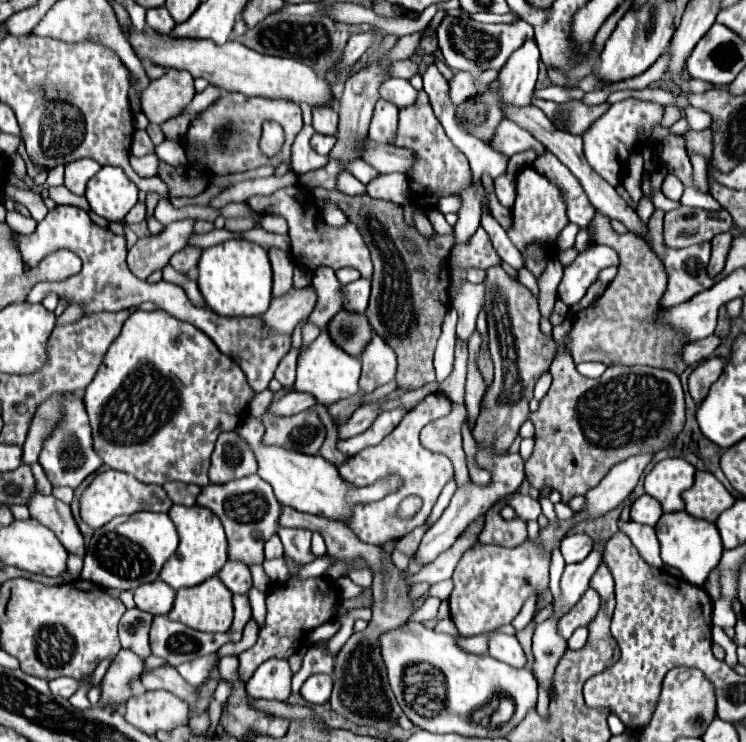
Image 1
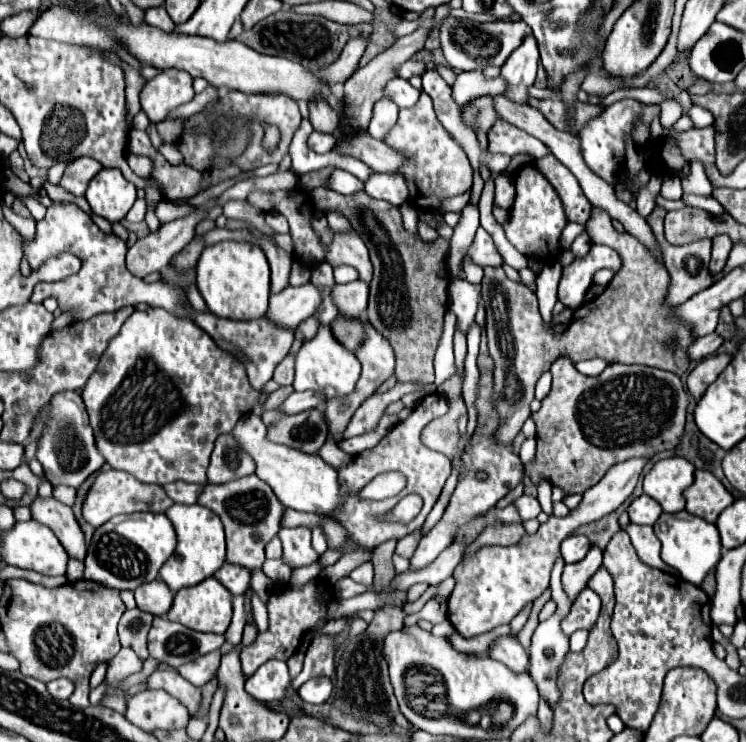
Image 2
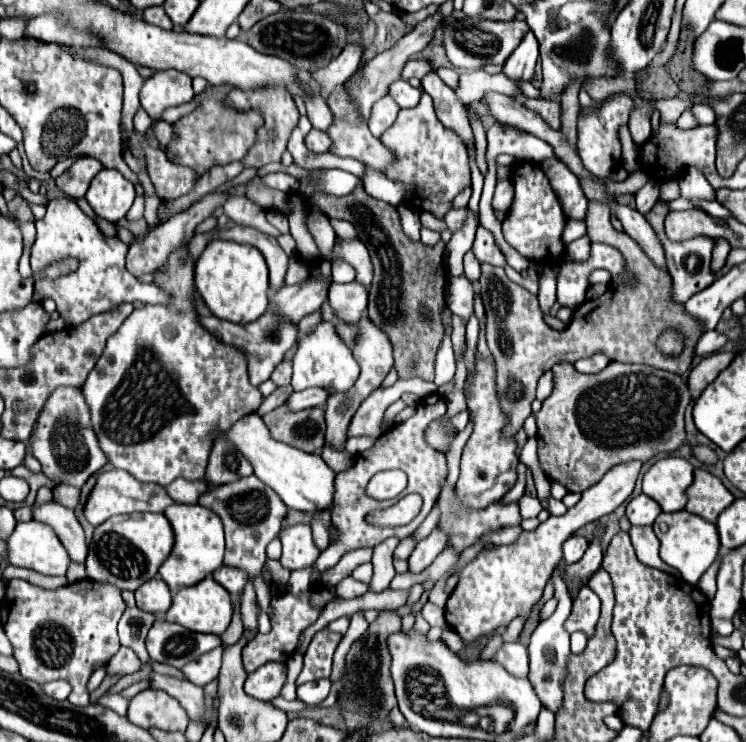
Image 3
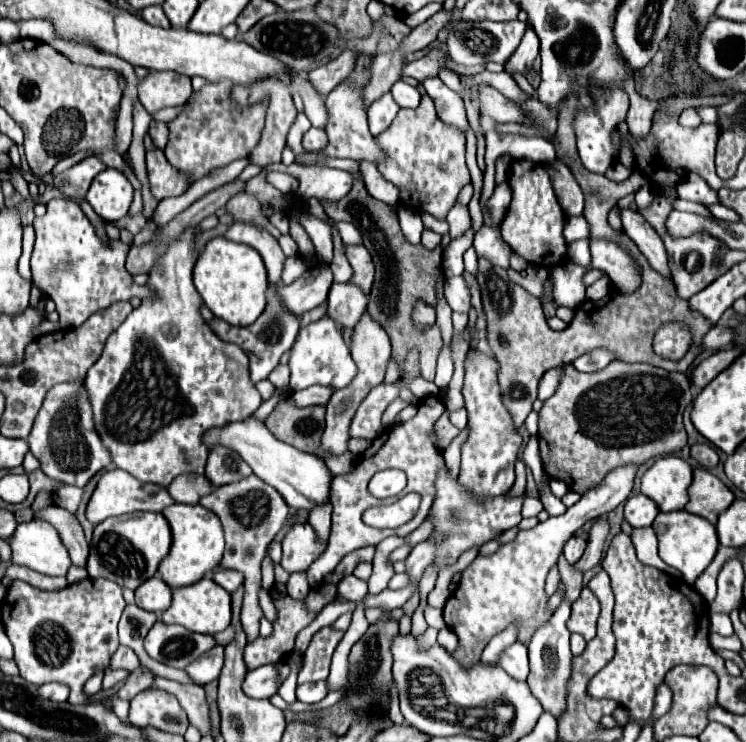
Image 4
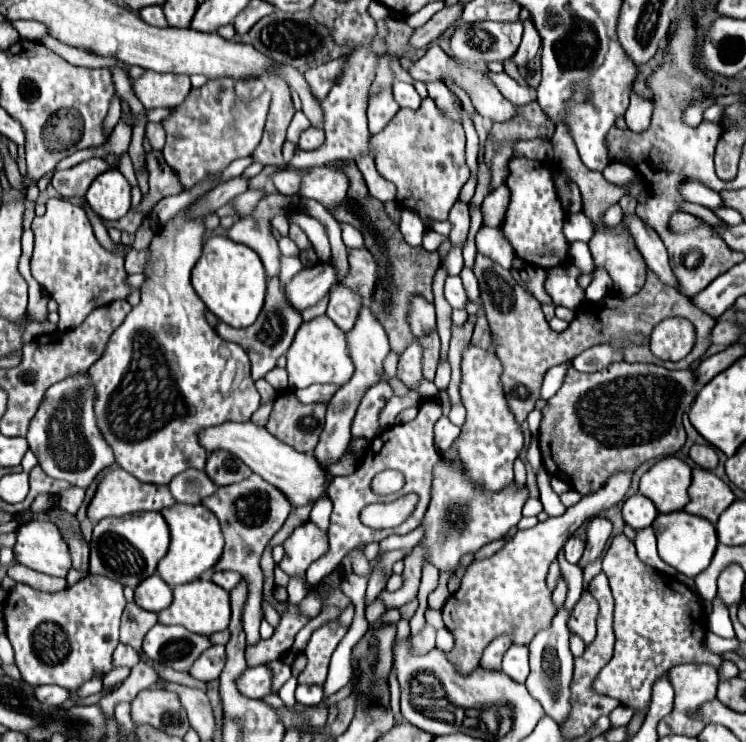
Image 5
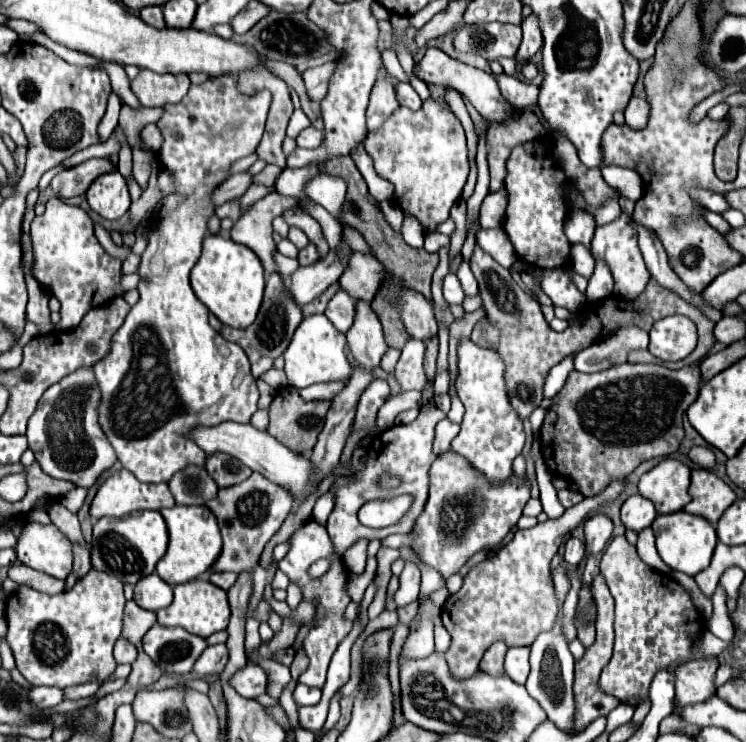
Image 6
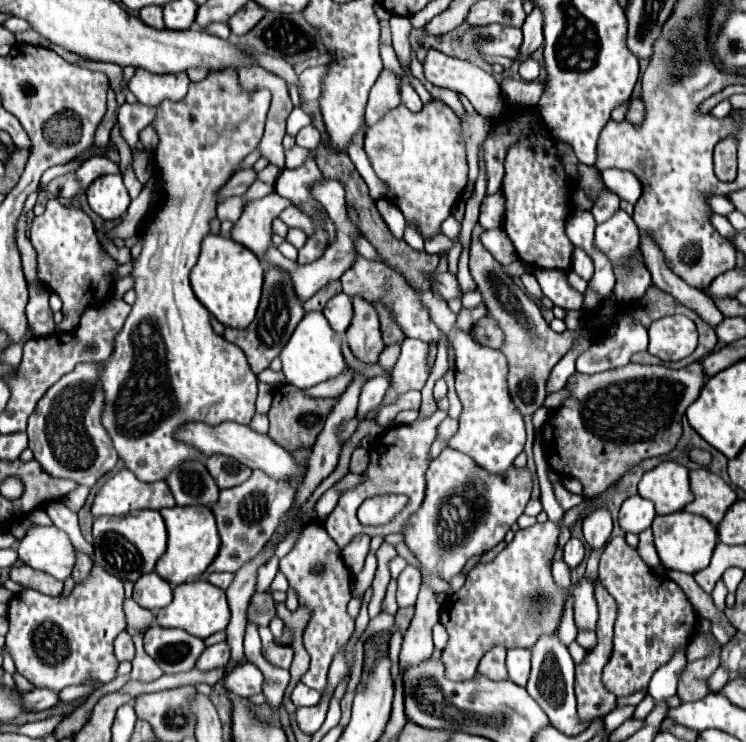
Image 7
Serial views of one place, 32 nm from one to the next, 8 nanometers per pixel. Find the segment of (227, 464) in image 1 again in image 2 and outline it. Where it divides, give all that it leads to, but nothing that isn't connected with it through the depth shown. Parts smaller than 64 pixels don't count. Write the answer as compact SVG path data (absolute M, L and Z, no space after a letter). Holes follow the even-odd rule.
M220 434L216 438L216 446L212 452L212 460L208 466L208 482L224 484L230 480L238 480L242 476L254 474L256 464L250 454L242 450L242 446L232 438L232 434Z

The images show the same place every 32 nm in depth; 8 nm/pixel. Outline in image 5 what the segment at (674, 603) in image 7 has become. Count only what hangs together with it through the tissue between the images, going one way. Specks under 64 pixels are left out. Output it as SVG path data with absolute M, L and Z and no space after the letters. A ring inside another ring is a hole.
M624 534L614 536L604 558L602 570L610 580L616 600L614 608L614 634L616 648L612 660L600 670L594 682L594 692L600 696L616 698L622 706L630 706L634 714L648 712L652 704L652 686L672 666L678 664L710 664L722 670L722 658L712 654L706 644L708 616L698 594L652 566L646 566L636 556L636 548Z

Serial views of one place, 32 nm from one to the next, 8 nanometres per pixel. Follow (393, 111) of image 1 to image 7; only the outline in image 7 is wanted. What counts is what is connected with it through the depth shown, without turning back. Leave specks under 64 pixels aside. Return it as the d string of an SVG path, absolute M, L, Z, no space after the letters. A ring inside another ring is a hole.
M384 68L380 78L370 90L370 100L366 106L366 126L368 128L380 122L380 118L384 118L388 110L394 110L400 104L398 88L400 88L400 78Z

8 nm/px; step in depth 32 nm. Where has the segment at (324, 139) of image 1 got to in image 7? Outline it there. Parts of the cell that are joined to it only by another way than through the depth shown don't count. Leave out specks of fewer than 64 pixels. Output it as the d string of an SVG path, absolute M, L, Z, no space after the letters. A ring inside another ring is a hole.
M306 126L298 132L296 144L302 148L308 148L308 150L316 150L320 144L320 132L314 126Z

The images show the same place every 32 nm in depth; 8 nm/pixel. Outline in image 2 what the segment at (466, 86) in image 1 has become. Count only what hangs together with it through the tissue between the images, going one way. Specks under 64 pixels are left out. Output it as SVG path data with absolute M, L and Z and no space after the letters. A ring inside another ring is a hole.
M458 72L452 84L452 98L456 98L456 104L466 104L484 94L502 94L504 90L506 82L500 76L488 80L482 72Z

